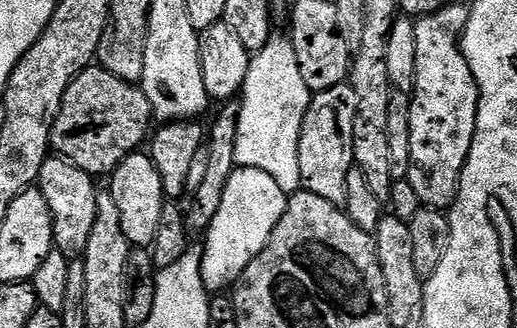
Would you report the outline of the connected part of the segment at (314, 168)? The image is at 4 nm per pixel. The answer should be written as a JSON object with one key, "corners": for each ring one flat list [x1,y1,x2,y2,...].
{"corners":[[343,83,311,96,310,106,304,115,304,127,300,127,300,179,305,192,320,195,320,199,328,199,328,203,333,205,345,206,348,171,355,168,354,144,352,143,355,127,356,91,352,91,350,84]]}

